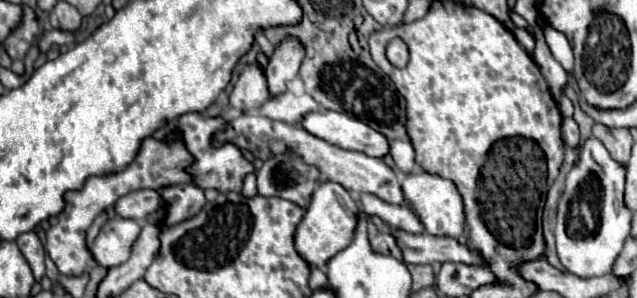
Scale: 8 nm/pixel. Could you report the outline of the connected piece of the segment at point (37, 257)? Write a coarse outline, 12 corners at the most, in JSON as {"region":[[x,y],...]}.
{"region":[[35,232],[17,240],[36,282],[45,276],[45,248]]}

